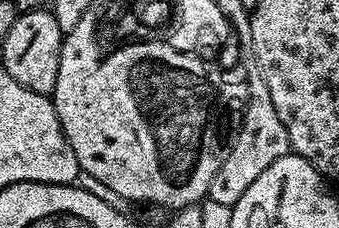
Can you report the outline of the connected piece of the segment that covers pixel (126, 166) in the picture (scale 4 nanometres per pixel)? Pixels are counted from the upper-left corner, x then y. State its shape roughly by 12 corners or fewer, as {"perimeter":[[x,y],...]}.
{"perimeter":[[64,33],[51,99],[81,172],[200,205],[238,119],[213,50],[101,60]]}

